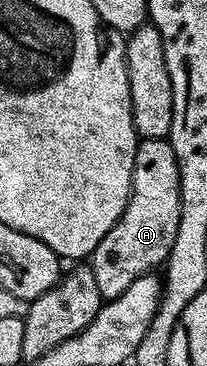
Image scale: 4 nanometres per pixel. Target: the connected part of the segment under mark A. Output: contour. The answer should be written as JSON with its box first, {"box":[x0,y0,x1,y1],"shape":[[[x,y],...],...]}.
{"box":[89,139,181,300],"shape":[[[139,139],[133,161],[131,196],[113,229],[97,241],[97,249],[89,256],[89,266],[103,300],[121,297],[137,277],[152,274],[166,264],[180,217],[181,177],[173,145],[167,139]]]}

